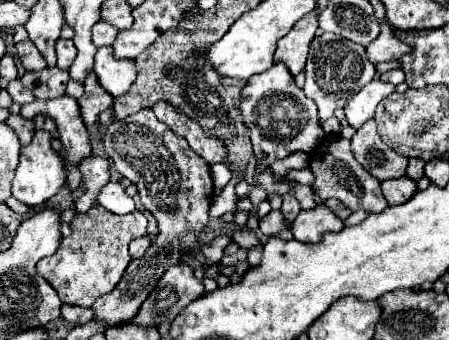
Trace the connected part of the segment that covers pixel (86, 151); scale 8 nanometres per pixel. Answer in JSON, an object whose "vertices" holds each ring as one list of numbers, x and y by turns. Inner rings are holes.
{"vertices":[[60,96,54,100,34,100,22,106,22,118,32,120,36,114,48,114,60,132,62,160,64,166,78,166,84,158,90,156,90,136,80,118,80,106,70,96]]}

